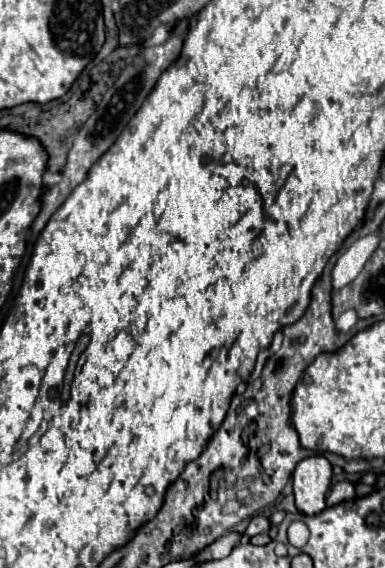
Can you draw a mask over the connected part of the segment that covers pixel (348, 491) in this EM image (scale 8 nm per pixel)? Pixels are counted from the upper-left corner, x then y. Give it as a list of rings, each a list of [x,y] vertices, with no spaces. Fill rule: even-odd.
[[[343,480],[343,482],[337,482],[337,484],[333,486],[333,490],[329,492],[329,496],[327,496],[327,506],[341,504],[341,502],[351,500],[351,498],[355,498],[355,486],[353,486],[351,482]]]

